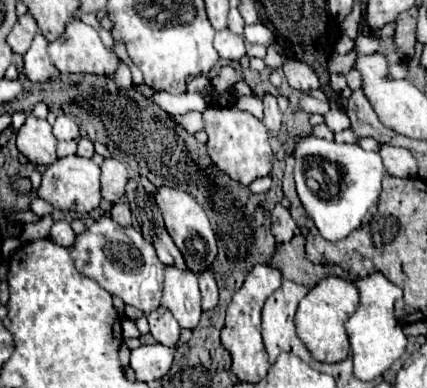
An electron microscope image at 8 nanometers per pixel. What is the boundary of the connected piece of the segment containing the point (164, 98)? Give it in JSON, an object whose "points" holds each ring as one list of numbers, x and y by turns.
{"points":[[152,91,150,101,154,101,166,113,172,113,172,115,182,115,188,111,204,111,206,109,206,101,202,99,202,95,194,95,194,93,170,95,166,91]]}

